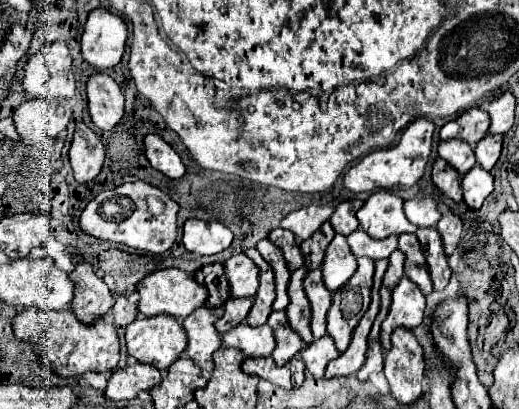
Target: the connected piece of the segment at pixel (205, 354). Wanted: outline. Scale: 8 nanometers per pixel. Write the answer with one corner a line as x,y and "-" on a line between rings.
201,306
183,320
183,328
189,336
189,344
185,352
201,368
205,378
211,376
213,352
221,346
221,334
213,326
215,320
219,320
221,316
223,316
223,308

